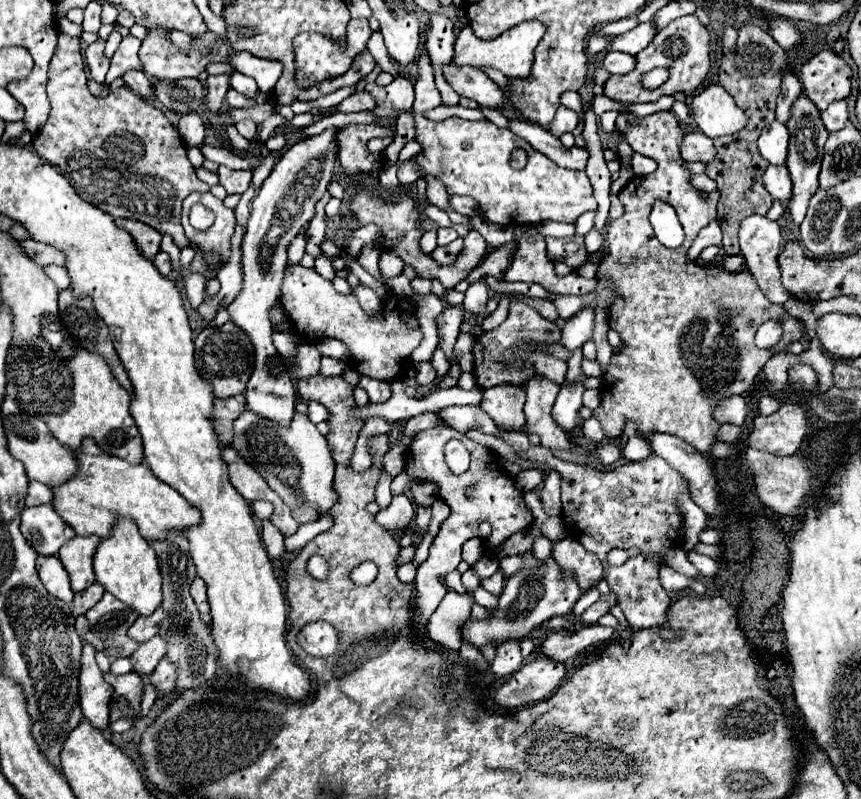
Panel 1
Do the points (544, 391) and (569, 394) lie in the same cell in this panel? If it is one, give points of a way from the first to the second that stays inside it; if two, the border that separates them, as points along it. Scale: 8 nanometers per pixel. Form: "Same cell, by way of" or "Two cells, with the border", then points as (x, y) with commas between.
Two cells, with the border (561, 386), (551, 414), (556, 425), (559, 425), (560, 429), (563, 429), (569, 435)

